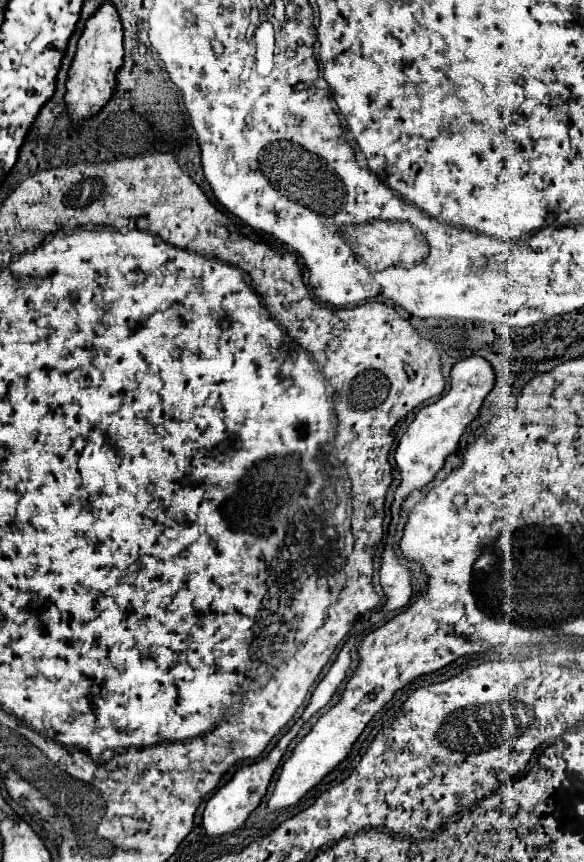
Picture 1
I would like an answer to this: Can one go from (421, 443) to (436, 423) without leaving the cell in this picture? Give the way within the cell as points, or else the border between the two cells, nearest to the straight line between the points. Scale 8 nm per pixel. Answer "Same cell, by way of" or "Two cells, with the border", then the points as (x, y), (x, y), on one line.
Same cell, by way of (426, 430)

